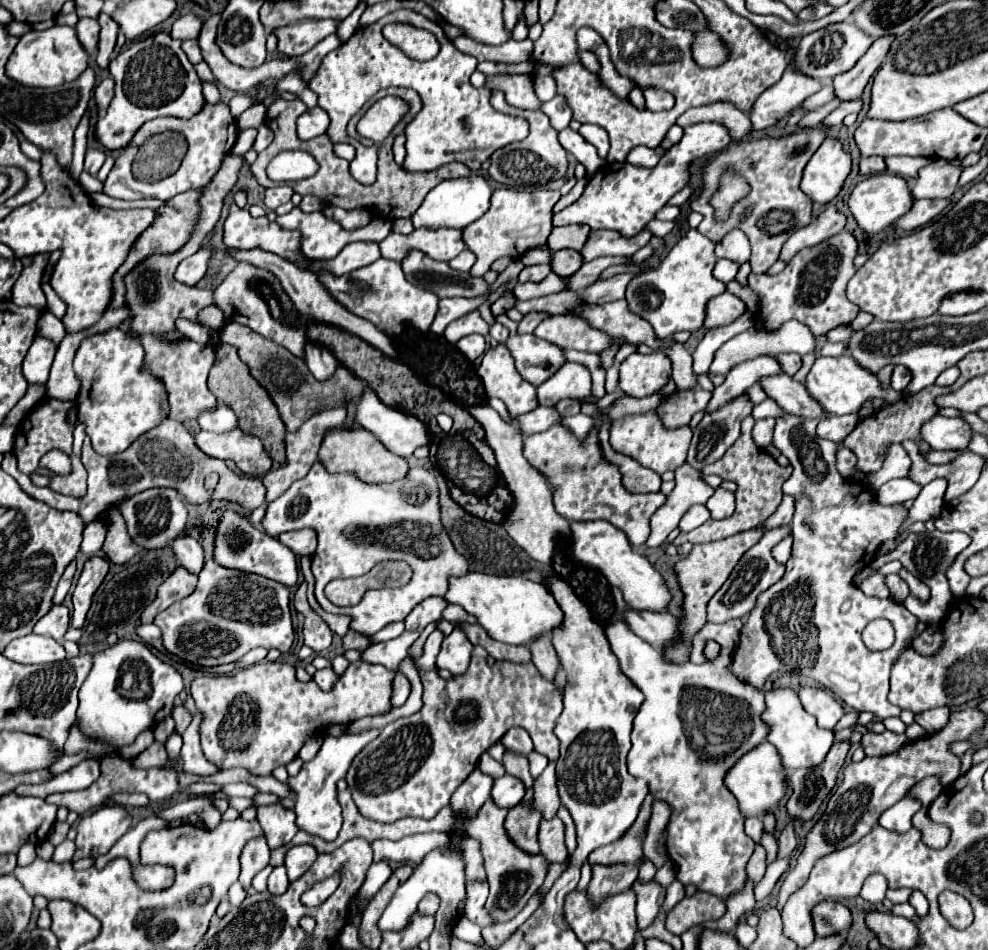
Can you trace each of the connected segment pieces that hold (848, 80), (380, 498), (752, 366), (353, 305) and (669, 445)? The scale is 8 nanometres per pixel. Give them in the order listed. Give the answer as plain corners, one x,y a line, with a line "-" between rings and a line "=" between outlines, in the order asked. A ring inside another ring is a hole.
892,35
874,39
874,43
866,51
866,55
862,55
862,59
858,59
858,63
854,65
854,69
850,69
850,71
834,77
836,97
840,101
852,101
852,99
856,99
856,97
862,95
862,91
868,85
870,77
882,65
882,59
888,55
894,39
896,37
892,37
=
314,463
310,473
290,485
290,489
280,495
276,501
272,501
266,509
264,517
264,531
278,538
284,531
292,529
304,529
312,527
317,533
318,544
312,555
312,573
316,577
316,599
324,611
336,615
350,615
350,629
370,637
378,633
382,627
394,621
404,621
408,613
422,603
422,599
444,595
448,589
448,577
450,575
464,575
468,571
466,559
456,553
452,547
446,531
442,531
440,523
440,507
438,507
438,485
432,473
428,473
422,467
414,467
408,471
406,479
398,479
394,483
362,483
356,475
328,475
328,471
322,467
322,463
-
364,529
364,541
376,541
376,543
364,543
356,537
356,533
362,535
-
378,561
406,561
412,567
412,579
404,587
388,587
367,591
356,607
340,607
332,604
326,595
324,587
336,577
351,578
366,575
=
756,357
752,361
736,365
726,375
724,383
714,389
712,399
706,405
704,413
710,413
710,411
716,411
718,407
724,407
730,399
734,399
736,395
742,395
750,385
758,383
762,377
776,375
776,373
780,373
780,365
774,357
=
378,259
366,267
360,267
358,271
352,271
350,275
330,275
330,271
322,269
314,271
314,275
322,279
326,291
330,291
330,295
334,295
334,299
338,299
342,307
346,307
354,315
360,315
362,319
372,321
388,337
402,335
406,325
418,329
420,333
428,333
430,323
434,321
438,311
440,299
434,293
408,283
400,269
400,263
=
656,413
636,415
636,417
630,415
618,419
618,421
612,421
612,425
610,425
610,445
612,445
612,449
636,459
642,467
654,469
658,475
666,473
666,471
676,471
686,461
690,441
692,441
690,427
668,431
668,429
662,427
660,417

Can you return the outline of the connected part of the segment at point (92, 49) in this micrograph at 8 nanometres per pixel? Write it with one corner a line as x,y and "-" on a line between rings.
80,17
78,23
76,23
76,31
78,31
78,39
80,39
82,47
90,53
90,57
94,57
96,55
96,47
98,47
98,33
100,33
98,21

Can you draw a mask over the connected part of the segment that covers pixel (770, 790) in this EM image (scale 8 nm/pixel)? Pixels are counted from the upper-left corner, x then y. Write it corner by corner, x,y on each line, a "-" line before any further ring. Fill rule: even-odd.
768,741
760,743
758,747
754,747
752,751
748,751
746,755
742,755
742,759
738,759
738,763
726,773
726,787
736,795
738,803
740,803
740,811
744,815
764,815
766,811
774,809
786,795
786,787
784,787
784,767
780,763
780,755
776,751
774,745
770,745

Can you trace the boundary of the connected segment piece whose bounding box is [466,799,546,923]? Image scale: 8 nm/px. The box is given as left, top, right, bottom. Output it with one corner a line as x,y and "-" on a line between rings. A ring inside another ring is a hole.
488,799
484,803
480,815
470,819
470,827
466,827
466,835
480,841
480,851
484,857
484,869
486,869
488,885
490,885
486,909
500,923
516,917
520,913
520,895
524,897
524,901
522,901
522,909
524,909
528,899
534,895
534,891
542,885
542,881
546,877
546,861
542,859
540,853
526,855
526,851
522,851
516,843
510,843
510,837
506,835
506,829
504,829
506,813
508,813
506,809
494,805
494,801

